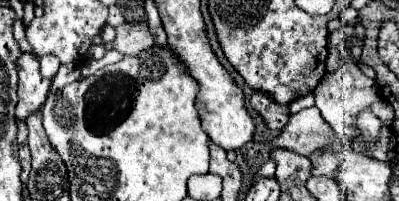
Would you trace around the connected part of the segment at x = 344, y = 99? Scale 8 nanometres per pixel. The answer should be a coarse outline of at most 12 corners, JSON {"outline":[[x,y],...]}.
{"outline":[[358,65],[324,75],[314,91],[320,115],[348,143],[356,115],[380,99]]}

